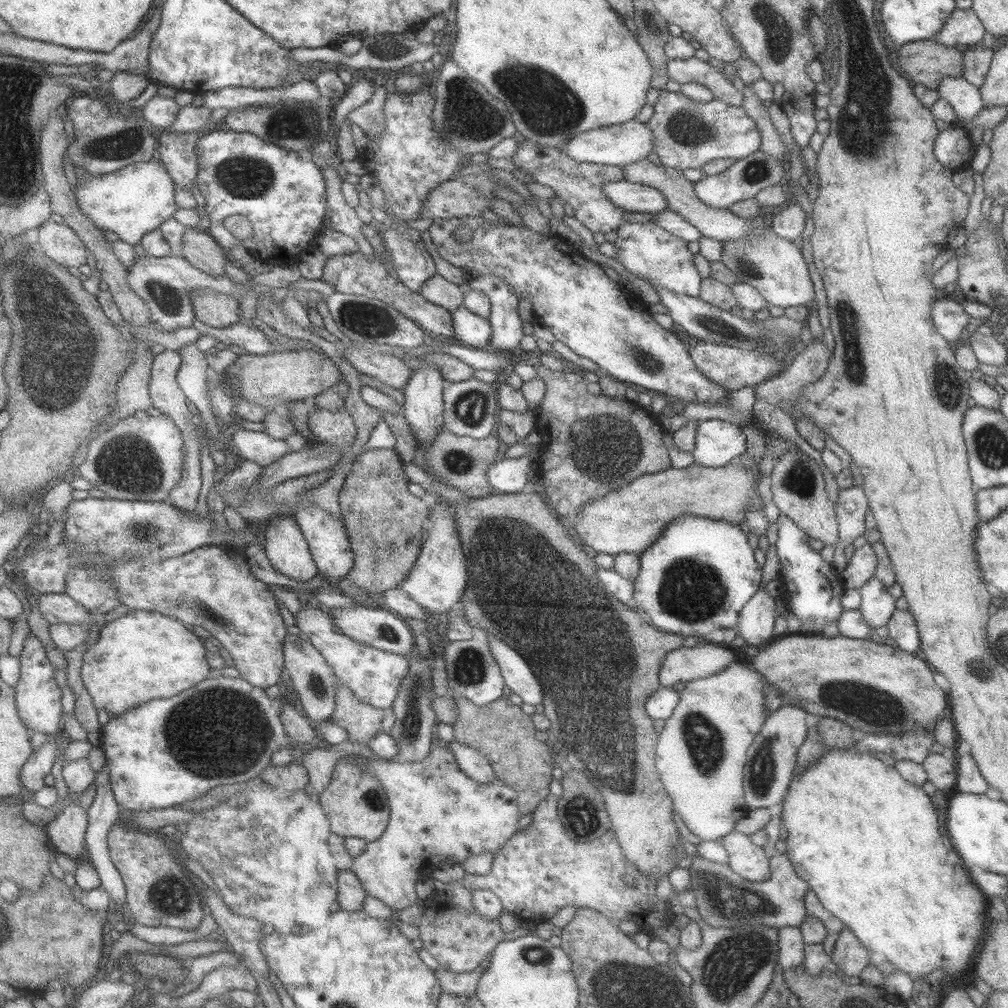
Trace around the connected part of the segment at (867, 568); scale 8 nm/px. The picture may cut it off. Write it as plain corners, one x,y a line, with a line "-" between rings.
869,543
855,549
846,568
840,572
842,586
846,589
859,589
875,576
877,556

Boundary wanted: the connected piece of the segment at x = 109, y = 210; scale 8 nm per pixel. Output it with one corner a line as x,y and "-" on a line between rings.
159,158
153,162
132,164
118,173
86,175
84,179
79,180
77,188
84,214
100,228
116,233
133,245
142,243
148,233
160,229
181,208
177,202
178,184

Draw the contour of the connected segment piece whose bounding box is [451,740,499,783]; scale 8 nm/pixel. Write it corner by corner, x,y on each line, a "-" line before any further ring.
453,740
451,742
451,751
455,753
461,769
472,778
476,778
480,782
490,783
499,778
490,758
486,754
482,754
480,750

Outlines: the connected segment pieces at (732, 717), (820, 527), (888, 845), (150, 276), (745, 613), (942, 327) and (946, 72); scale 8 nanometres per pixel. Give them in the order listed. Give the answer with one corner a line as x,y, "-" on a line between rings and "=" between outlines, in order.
743,660
725,666
720,674
690,681
659,734
655,766
676,812
701,841
719,841
747,815
743,774
748,748
767,717
764,713
765,688
768,688
766,679
=
795,444
778,457
771,475
766,481
766,491
777,504
780,512
791,518
810,538
835,545
839,539
839,522
835,504
824,489
823,469
818,462
=
849,748
827,750
823,755
812,766
804,769
799,775
793,776
783,798
781,821
788,831
785,855
790,859
797,875
809,884
809,888
816,894
822,906
839,918
859,938
870,954
872,965
878,966
884,961
889,961
895,966
896,971
909,974
917,984
925,981
928,974
932,975
933,971
938,969
946,973
948,980
961,982
960,977
968,970
968,963
974,964
977,950
985,935
983,930
989,916
987,914
989,898
971,879
968,879
964,885
959,885
954,880
954,865
946,859
948,849
944,845
947,840
940,834
940,822
932,805
931,796
926,794
922,787
908,782
896,767
886,766
869,752
858,754
=
148,254
141,255
130,266
128,283
145,301
152,310
154,324
160,324
164,331
178,330
179,328
194,327
197,318
192,293
202,288
214,288
217,291
227,292
233,296
238,291
236,283
227,275
214,277
194,266
185,256
170,255
157,257
=
759,588
744,605
736,627
749,652
777,638
774,632
776,618
775,598
765,588
=
949,296
937,300
932,309
932,316
936,330
954,346
964,327
972,318
962,307
962,297
=
932,39
903,44
896,60
901,76
931,89
936,89
943,78
963,76
963,52

